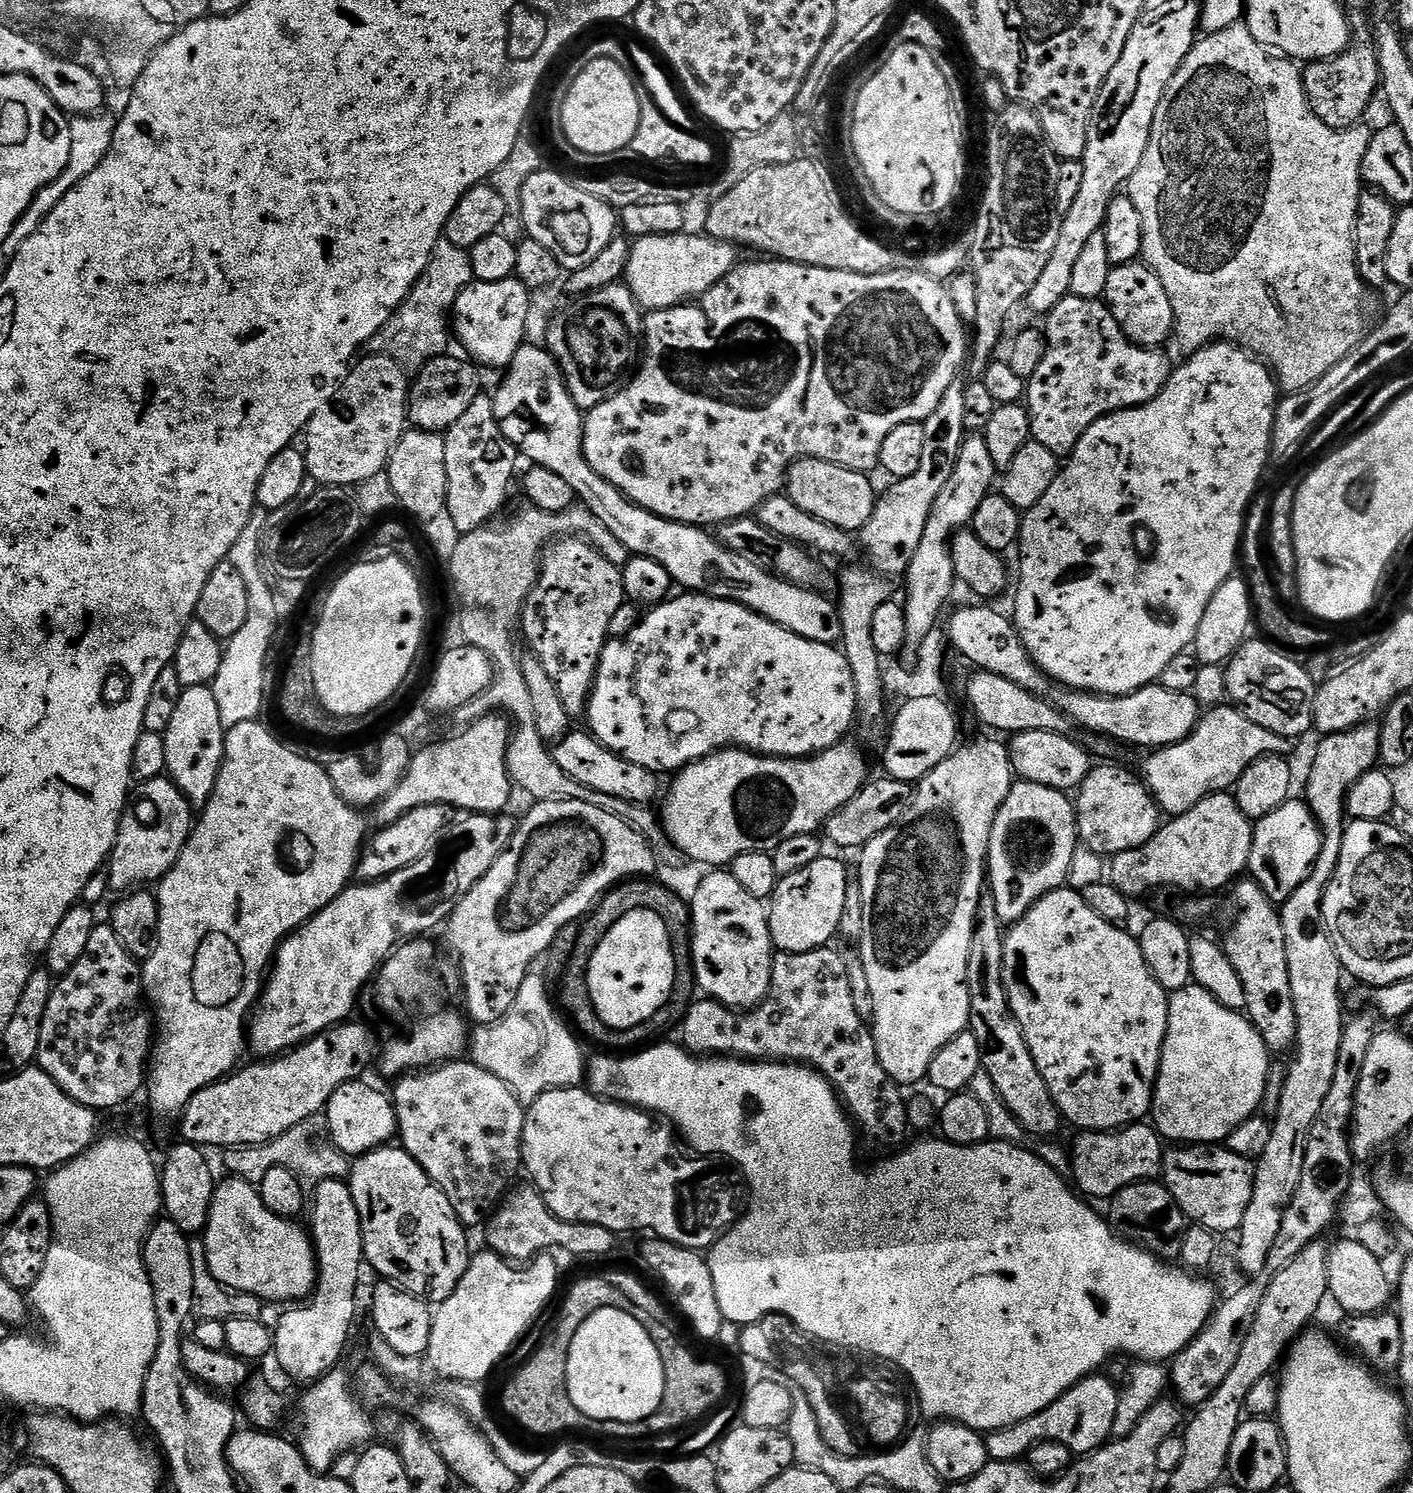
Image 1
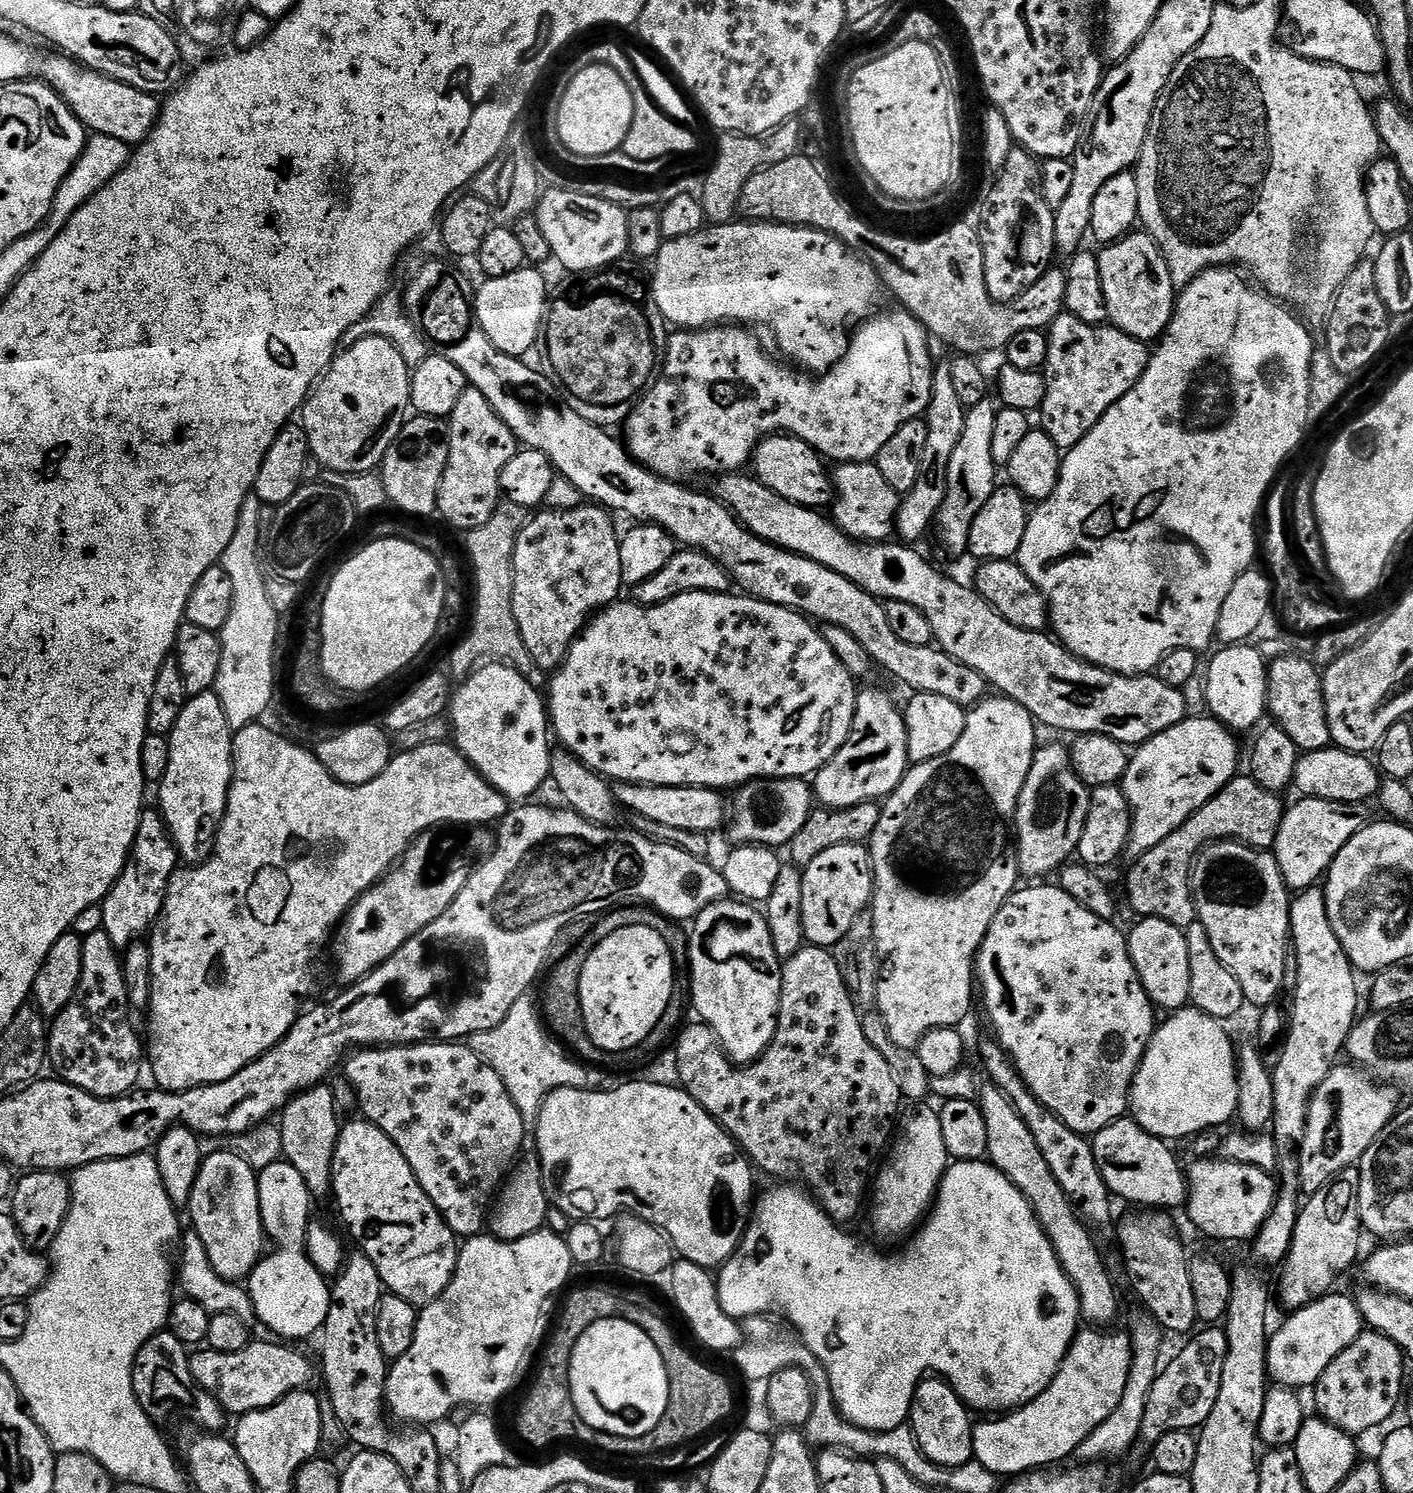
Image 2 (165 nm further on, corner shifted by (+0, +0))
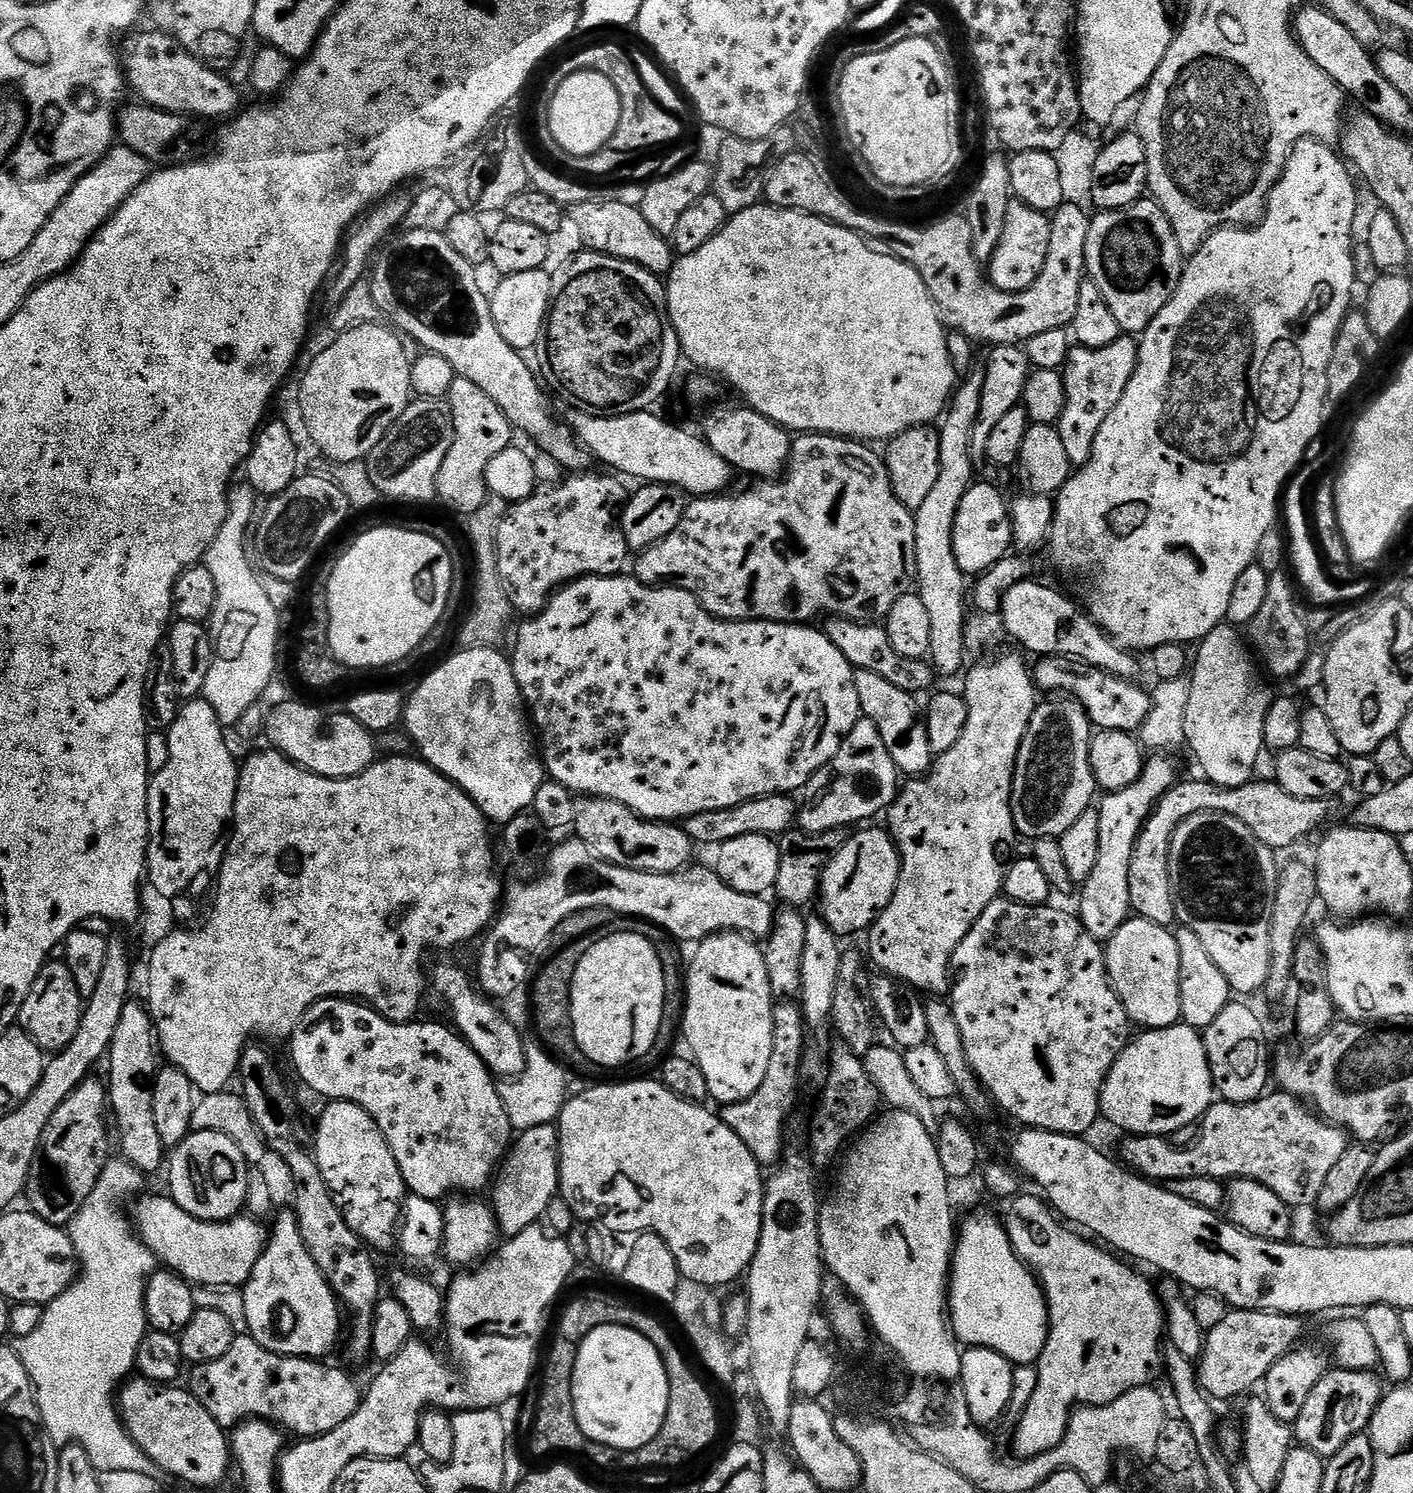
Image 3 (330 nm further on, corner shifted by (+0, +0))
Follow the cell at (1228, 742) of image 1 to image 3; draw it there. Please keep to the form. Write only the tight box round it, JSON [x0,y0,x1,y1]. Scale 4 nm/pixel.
[1078,754,1176,942]

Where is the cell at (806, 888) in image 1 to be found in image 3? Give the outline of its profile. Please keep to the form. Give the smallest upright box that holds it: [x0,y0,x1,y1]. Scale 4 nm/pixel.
[819,827,900,937]

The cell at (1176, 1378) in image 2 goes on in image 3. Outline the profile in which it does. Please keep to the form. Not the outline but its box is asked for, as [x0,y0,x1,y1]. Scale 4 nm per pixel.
[1198,1308,1305,1402]

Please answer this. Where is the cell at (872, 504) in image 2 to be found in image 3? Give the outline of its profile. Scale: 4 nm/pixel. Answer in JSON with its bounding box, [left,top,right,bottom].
[635,434,916,624]

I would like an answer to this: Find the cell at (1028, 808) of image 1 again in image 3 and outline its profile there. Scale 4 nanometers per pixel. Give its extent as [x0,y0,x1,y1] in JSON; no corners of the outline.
[1012,694,1097,841]

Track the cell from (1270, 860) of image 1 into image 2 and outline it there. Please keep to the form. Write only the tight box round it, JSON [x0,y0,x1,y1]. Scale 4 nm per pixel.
[1274,799,1370,890]

